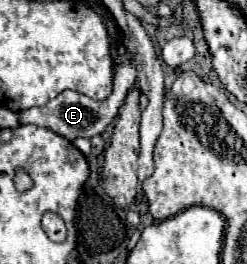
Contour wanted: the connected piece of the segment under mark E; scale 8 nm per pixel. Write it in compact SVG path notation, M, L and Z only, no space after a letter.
M128 56L122 64L116 66L114 70L114 90L106 100L92 100L84 94L66 90L62 94L58 94L54 100L50 100L46 106L40 108L30 108L30 110L22 110L18 112L20 116L20 124L36 124L36 126L44 126L50 128L58 134L62 134L68 140L74 140L78 136L82 138L92 138L96 134L102 134L106 130L106 126L112 122L112 118L118 114L120 104L124 102L124 96L128 94L128 90L134 86L136 82L136 66L132 56Z

